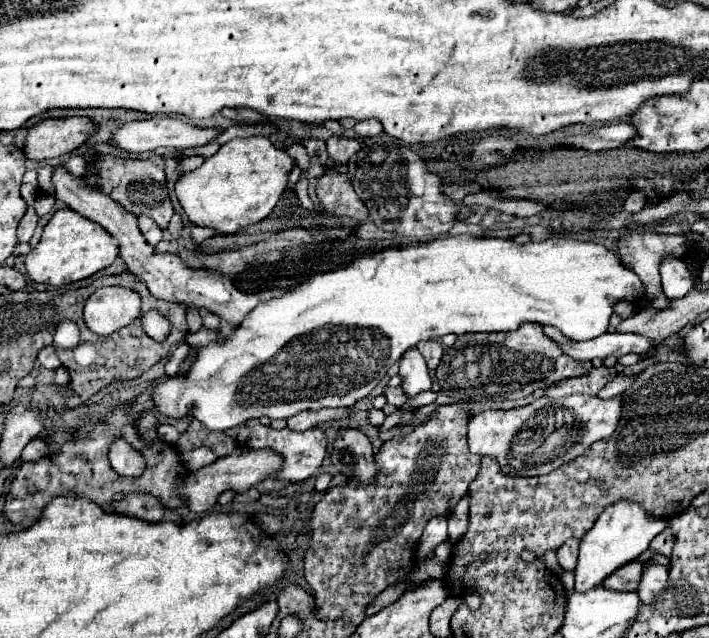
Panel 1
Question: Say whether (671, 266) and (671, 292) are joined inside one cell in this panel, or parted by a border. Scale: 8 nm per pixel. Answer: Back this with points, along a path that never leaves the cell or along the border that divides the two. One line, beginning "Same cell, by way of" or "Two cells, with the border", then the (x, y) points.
Same cell, by way of (672, 277)

